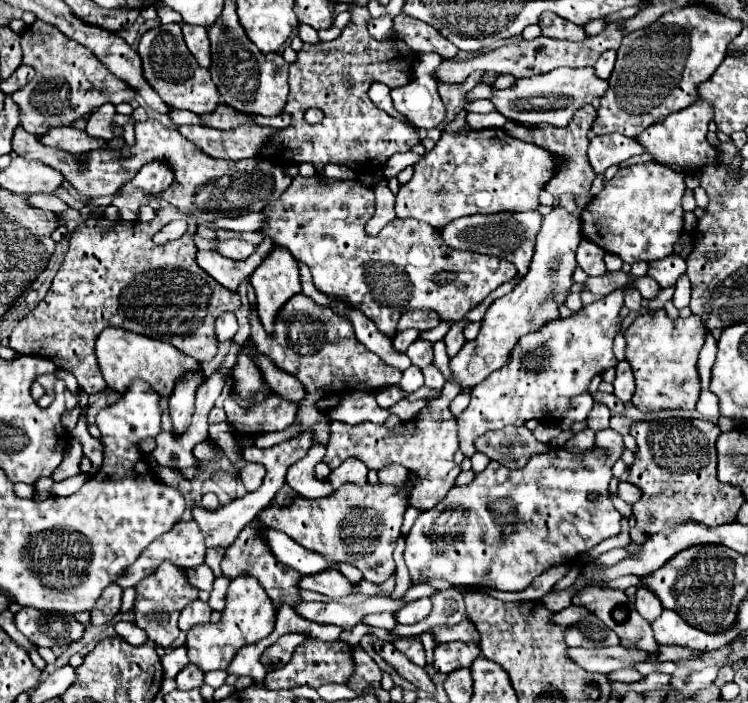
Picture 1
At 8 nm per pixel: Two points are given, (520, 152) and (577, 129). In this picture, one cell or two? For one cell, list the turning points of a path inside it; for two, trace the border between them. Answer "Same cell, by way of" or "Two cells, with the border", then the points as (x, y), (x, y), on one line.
Two cells, with the border (502, 128), (513, 139), (532, 143), (538, 148), (545, 149), (553, 157), (556, 157), (556, 169), (551, 179), (546, 182), (545, 189)

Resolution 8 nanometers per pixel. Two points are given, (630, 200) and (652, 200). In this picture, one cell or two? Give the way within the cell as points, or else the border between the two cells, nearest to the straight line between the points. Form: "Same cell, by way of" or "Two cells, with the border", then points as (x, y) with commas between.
Same cell, by way of (640, 206)

